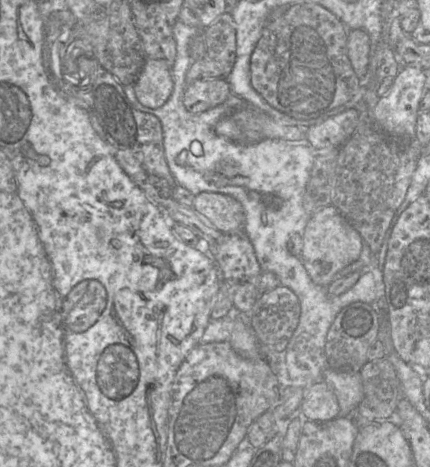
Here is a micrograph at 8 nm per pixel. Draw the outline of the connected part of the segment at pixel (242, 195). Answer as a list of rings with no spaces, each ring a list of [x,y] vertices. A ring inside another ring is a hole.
[[[179,20],[175,23],[173,27],[173,35],[176,41],[177,54],[171,67],[174,87],[171,96],[163,106],[160,108],[148,108],[143,106],[138,101],[134,84],[130,84],[130,87],[125,85],[123,90],[136,109],[152,114],[160,120],[163,130],[165,158],[169,170],[178,185],[186,188],[194,196],[201,192],[222,193],[235,198],[241,203],[246,216],[244,232],[254,247],[255,255],[261,270],[263,272],[274,273],[278,277],[280,285],[292,290],[300,302],[301,314],[299,324],[289,340],[284,352],[284,360],[289,376],[287,386],[307,389],[309,386],[318,381],[322,381],[323,379],[323,372],[327,368],[325,354],[326,337],[329,328],[339,312],[354,302],[372,304],[377,300],[374,274],[372,271],[365,271],[357,283],[348,291],[339,296],[331,296],[326,287],[317,285],[311,280],[300,257],[293,256],[287,250],[287,241],[290,235],[295,232],[302,233],[310,219],[303,206],[303,197],[317,155],[317,150],[306,138],[295,141],[264,139],[255,144],[244,145],[218,136],[214,131],[214,126],[222,117],[245,106],[251,106],[233,93],[222,104],[201,113],[192,113],[185,108],[183,103],[183,96],[187,87],[185,77],[189,66],[193,62],[190,56],[189,45],[196,35],[202,33],[202,30],[203,29],[194,26],[189,26]],[[193,141],[199,141],[201,143],[203,148],[202,155],[196,156],[190,150]],[[181,152],[186,152],[187,154],[186,165],[179,165],[177,163],[177,156]]]

